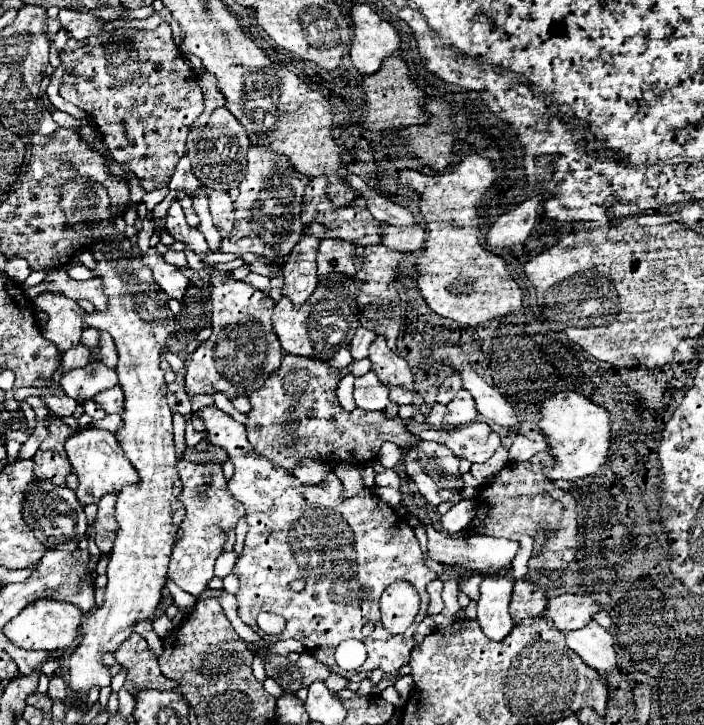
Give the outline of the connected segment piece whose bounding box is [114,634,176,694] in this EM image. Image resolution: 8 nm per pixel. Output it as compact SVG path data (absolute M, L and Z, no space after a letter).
M132 634L126 638L114 652L114 658L128 670L124 686L130 690L130 694L136 694L136 690L144 686L150 686L154 690L176 690L174 680L162 676L158 660L148 650L148 644L142 636Z

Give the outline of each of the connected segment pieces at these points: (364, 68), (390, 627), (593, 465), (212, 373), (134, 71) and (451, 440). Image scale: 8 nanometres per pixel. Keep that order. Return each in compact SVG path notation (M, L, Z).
M354 4L350 10L354 36L350 42L350 60L360 74L374 74L382 58L400 48L400 36L370 6Z
M398 580L388 586L380 598L382 624L390 634L404 634L418 614L420 598L412 584Z
M558 392L542 402L538 426L548 440L550 454L556 460L552 468L544 470L550 480L580 480L592 476L600 468L602 446L608 446L610 442L610 416L604 408L576 392Z
M212 270L212 306L212 336L192 354L186 370L186 394L192 398L194 394L222 392L228 400L248 396L280 368L282 348L272 330L274 300L246 282L224 278Z
M162 22L154 30L122 28L112 36L108 36L108 30L104 30L84 40L70 38L60 52L60 60L64 66L60 96L88 114L92 124L98 128L104 144L108 146L112 158L120 164L126 164L132 174L140 178L140 186L146 192L164 188L170 182L178 160L184 156L190 124L204 110L202 90L198 86L196 74L182 58L172 38L170 24Z
M470 422L470 424L464 424L464 426L454 428L454 430L434 430L434 428L430 428L430 430L420 432L420 438L444 444L458 458L466 458L468 462L486 462L496 452L496 448L500 446L500 436L488 424L484 424L484 422Z

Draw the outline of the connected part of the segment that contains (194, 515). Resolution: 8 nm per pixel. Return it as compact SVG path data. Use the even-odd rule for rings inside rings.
M180 460L178 472L183 484L180 500L184 504L185 515L180 524L182 538L174 544L167 579L176 582L184 592L198 596L206 590L210 578L214 576L214 562L222 554L226 532L236 528L240 516L244 516L244 506L232 498L220 464L194 464Z

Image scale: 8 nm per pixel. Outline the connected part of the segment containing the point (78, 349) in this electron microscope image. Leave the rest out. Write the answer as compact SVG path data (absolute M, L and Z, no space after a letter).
M78 342L78 346L72 346L68 352L64 352L62 356L62 366L64 370L70 370L70 368L80 368L82 364L90 362L90 354L88 354L88 348Z

